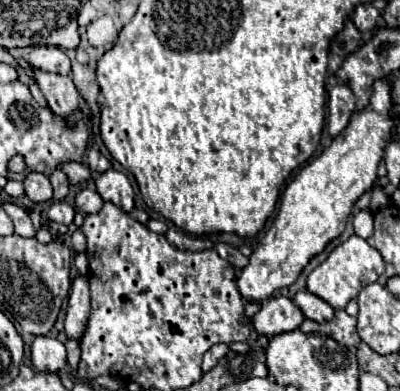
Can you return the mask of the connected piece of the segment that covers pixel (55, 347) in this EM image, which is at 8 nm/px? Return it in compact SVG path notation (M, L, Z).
M35 337L31 343L31 363L37 371L61 371L67 365L65 345L53 337Z

